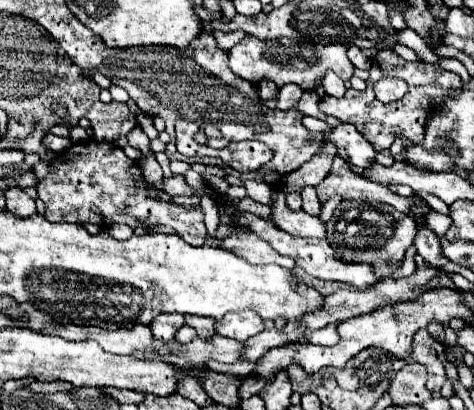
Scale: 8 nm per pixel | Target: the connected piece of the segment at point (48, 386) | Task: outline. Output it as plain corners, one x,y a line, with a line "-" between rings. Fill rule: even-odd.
33,382
33,386
29,386
33,392
41,392
41,394
53,394
59,390
73,390
73,386
69,382

